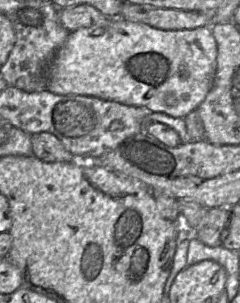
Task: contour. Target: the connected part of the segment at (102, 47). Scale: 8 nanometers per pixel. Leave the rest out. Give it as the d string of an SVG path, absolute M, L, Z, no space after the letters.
M120 16L108 17L89 27L70 32L50 62L46 90L59 95L97 97L184 118L206 98L214 84L216 68L217 43L209 26L162 30Z

